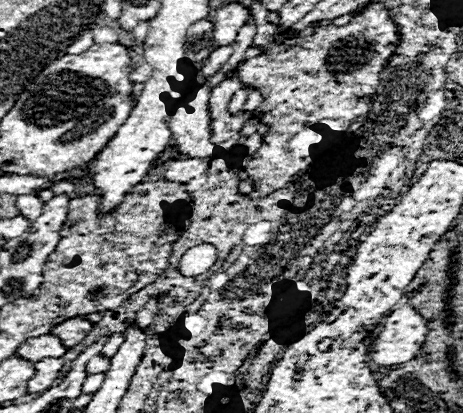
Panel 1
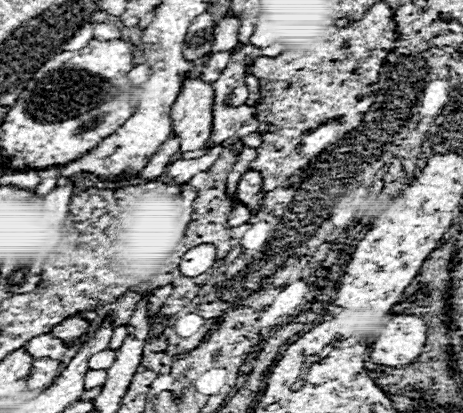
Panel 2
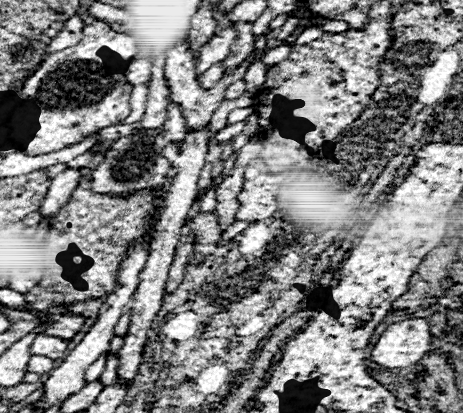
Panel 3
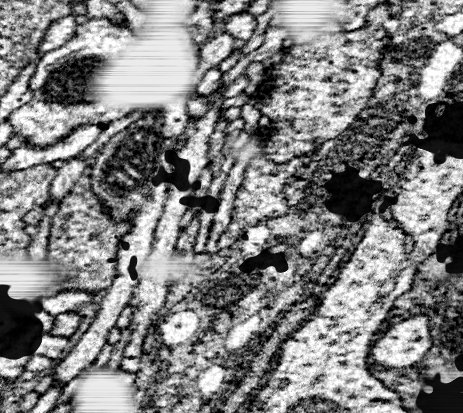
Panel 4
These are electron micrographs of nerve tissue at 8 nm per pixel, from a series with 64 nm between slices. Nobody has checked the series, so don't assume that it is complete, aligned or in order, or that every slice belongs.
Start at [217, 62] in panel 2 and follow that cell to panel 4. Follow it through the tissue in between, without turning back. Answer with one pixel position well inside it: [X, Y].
[210, 82]

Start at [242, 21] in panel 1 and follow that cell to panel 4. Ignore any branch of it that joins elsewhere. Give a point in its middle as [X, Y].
[217, 50]

